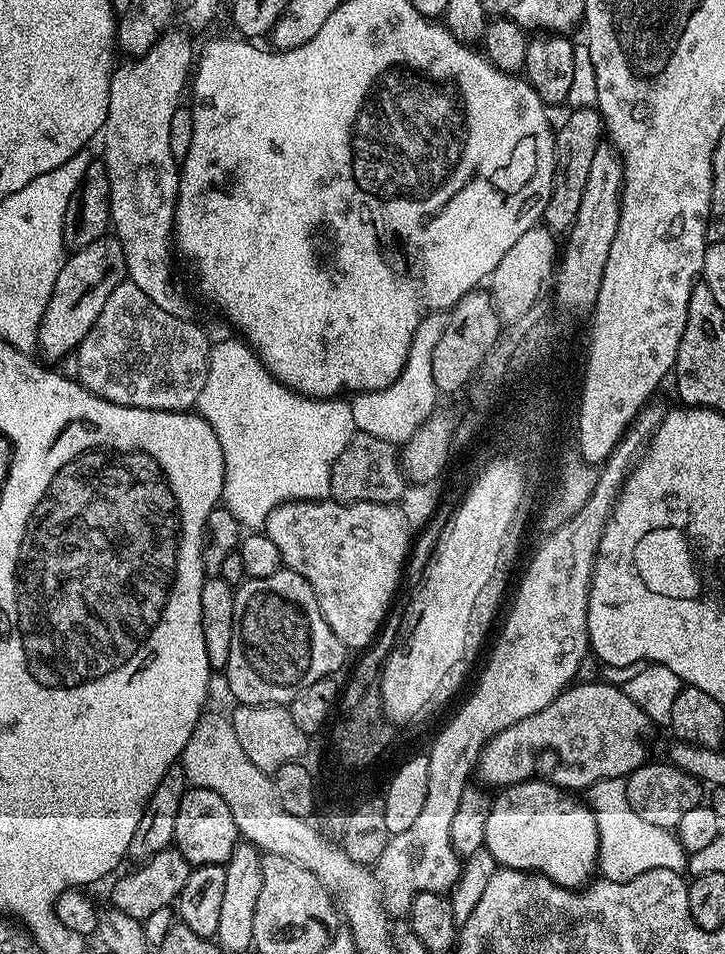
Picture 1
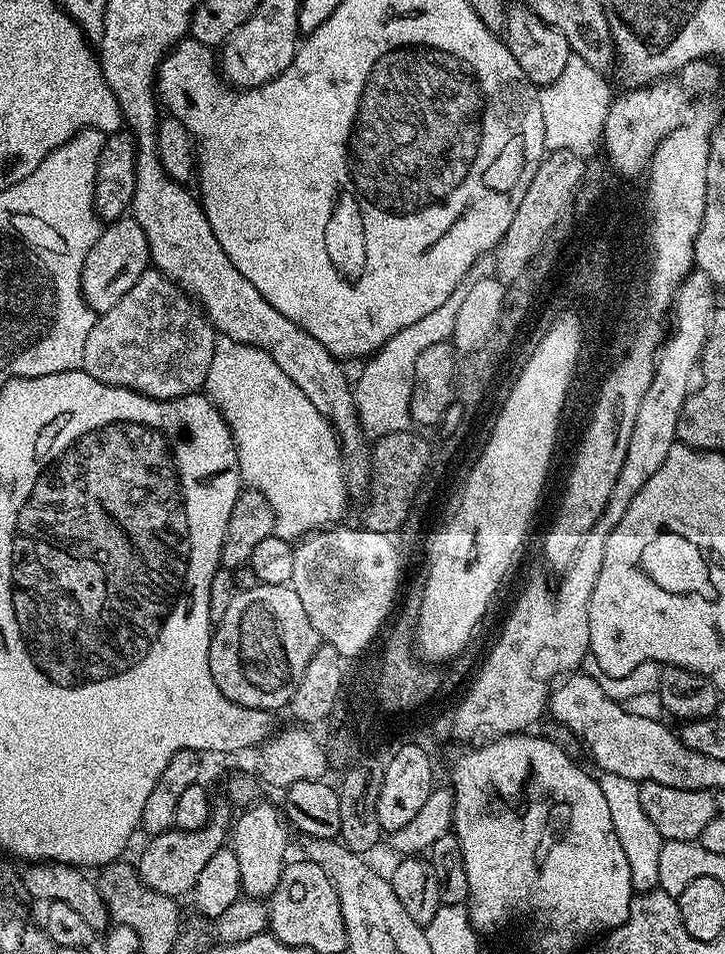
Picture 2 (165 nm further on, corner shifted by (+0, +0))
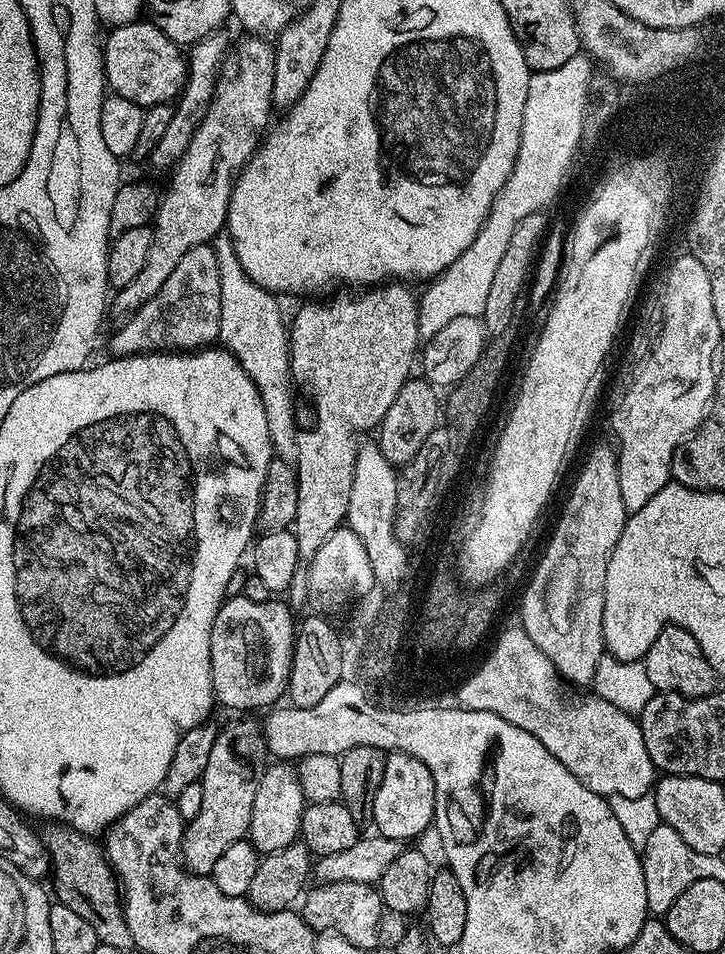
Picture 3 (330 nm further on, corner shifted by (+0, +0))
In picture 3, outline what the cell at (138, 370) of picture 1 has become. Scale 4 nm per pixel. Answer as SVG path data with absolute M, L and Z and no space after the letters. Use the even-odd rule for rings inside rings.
M211 243L194 246L182 254L162 290L147 300L137 312L123 321L112 336L112 348L117 357L143 356L150 352L191 354L215 345L220 339L222 318L222 286L218 274L216 249Z

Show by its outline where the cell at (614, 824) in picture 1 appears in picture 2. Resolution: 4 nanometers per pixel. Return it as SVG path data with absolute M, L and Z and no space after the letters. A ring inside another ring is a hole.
M604 772L599 777L602 795L610 805L610 818L614 821L614 834L618 834L618 842L622 842L622 851L626 853L626 862L630 862L630 878L632 887L637 893L651 892L658 885L658 854L662 850L665 839L658 834L654 822L646 818L646 810L642 810L640 784L630 778L622 778L622 774Z

